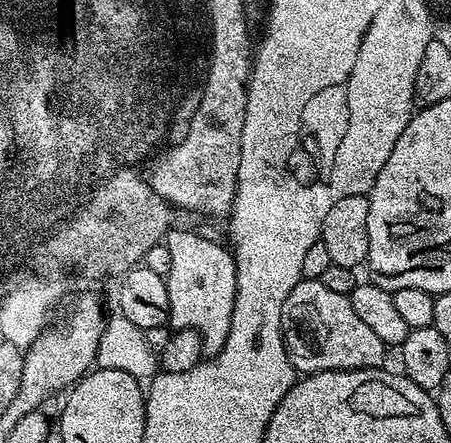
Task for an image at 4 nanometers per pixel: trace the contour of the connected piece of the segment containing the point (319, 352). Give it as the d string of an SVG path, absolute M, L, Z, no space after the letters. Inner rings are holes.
M321 279L298 281L292 295L284 299L282 338L286 354L302 375L333 369L377 369L388 353L386 344L357 317L349 296L324 287Z

